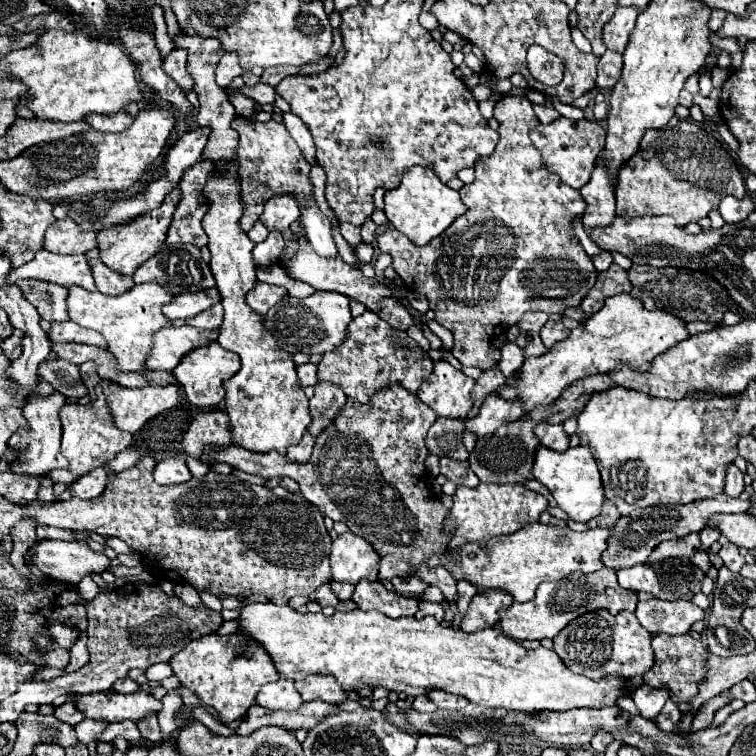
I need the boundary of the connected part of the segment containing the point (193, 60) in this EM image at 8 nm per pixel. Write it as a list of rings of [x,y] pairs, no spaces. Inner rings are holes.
[[[179,33],[173,37],[173,43],[177,49],[185,49],[189,53],[187,57],[187,71],[189,75],[193,77],[193,91],[197,93],[199,97],[199,113],[197,113],[197,125],[199,127],[209,127],[211,133],[209,133],[209,139],[207,139],[207,145],[203,149],[203,155],[201,159],[203,161],[211,161],[215,163],[215,173],[207,179],[205,183],[205,199],[209,203],[209,209],[203,217],[203,229],[209,237],[209,251],[211,251],[211,271],[213,271],[213,277],[217,281],[217,289],[221,291],[221,297],[223,297],[223,307],[225,307],[225,319],[223,319],[223,325],[219,329],[219,345],[223,349],[229,349],[229,351],[235,351],[241,359],[241,369],[239,373],[235,373],[235,377],[227,379],[225,381],[225,409],[227,409],[227,415],[231,419],[231,427],[233,427],[233,437],[235,437],[235,443],[243,449],[251,449],[255,453],[269,453],[269,451],[277,451],[277,453],[287,453],[287,447],[289,445],[295,445],[295,441],[299,441],[299,437],[303,437],[303,433],[307,431],[309,423],[311,423],[311,415],[309,415],[309,399],[305,397],[303,393],[303,387],[299,383],[299,377],[297,377],[297,369],[295,369],[295,363],[293,363],[293,357],[291,353],[283,351],[275,337],[271,337],[271,333],[267,331],[265,327],[265,317],[255,313],[251,307],[247,307],[245,303],[245,295],[255,287],[257,283],[257,263],[251,255],[255,243],[247,237],[247,233],[239,227],[239,219],[243,215],[243,205],[241,205],[241,189],[239,189],[239,177],[237,177],[237,131],[231,127],[231,121],[235,119],[235,107],[233,103],[229,101],[229,95],[225,93],[223,87],[219,87],[215,83],[215,67],[219,63],[219,59],[223,57],[225,49],[221,47],[221,41],[219,39],[207,39],[207,37],[199,37],[199,35],[187,35],[187,33]]]

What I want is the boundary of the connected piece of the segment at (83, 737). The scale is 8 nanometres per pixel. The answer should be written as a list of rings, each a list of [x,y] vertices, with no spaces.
[[[81,721],[79,725],[75,725],[75,735],[77,735],[77,741],[87,745],[91,741],[95,741],[95,737],[105,729],[105,721]]]

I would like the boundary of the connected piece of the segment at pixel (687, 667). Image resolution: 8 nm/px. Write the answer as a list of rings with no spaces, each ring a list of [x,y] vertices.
[[[657,633],[653,637],[653,651],[655,651],[655,665],[643,675],[643,681],[651,687],[667,685],[671,691],[671,701],[691,701],[699,691],[699,677],[703,677],[703,663],[707,663],[707,647],[701,641],[695,641],[689,633],[685,635],[663,635]]]

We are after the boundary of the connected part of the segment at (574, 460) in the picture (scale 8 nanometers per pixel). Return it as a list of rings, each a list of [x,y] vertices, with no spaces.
[[[579,445],[575,449],[567,449],[565,453],[557,453],[547,447],[539,447],[537,457],[535,457],[535,465],[533,465],[533,477],[555,495],[557,505],[573,521],[587,523],[589,519],[593,519],[601,513],[605,493],[603,493],[603,485],[601,485],[599,467],[597,467],[597,461],[591,453],[591,449]]]

